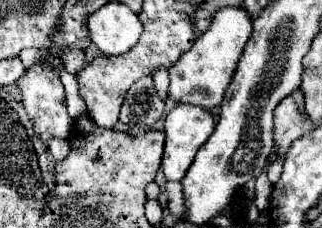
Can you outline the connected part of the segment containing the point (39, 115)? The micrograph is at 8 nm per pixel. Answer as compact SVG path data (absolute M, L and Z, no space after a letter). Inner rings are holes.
M36 63L30 69L26 69L26 73L16 81L16 87L20 91L22 97L22 105L30 117L30 123L36 131L36 135L48 143L50 139L68 139L74 121L70 119L70 115L66 113L66 103L64 103L64 87L60 81L60 73L56 71L56 67L52 65L44 65L44 63Z

